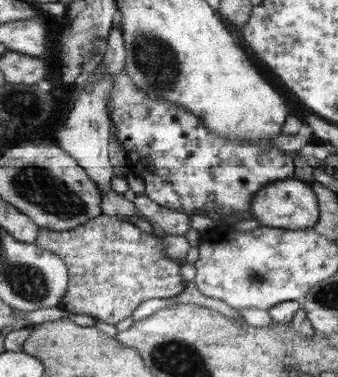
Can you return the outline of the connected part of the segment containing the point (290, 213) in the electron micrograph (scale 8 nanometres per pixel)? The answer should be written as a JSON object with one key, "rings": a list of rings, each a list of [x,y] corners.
{"rings":[[[295,176],[293,179],[285,179],[262,187],[253,198],[251,210],[261,225],[297,231],[302,228],[314,228],[320,221],[321,208],[312,183],[301,181]]]}

